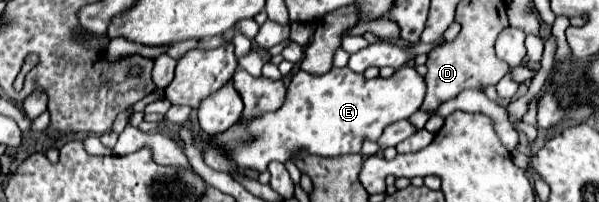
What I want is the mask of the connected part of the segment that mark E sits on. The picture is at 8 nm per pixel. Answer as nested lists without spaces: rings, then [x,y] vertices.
[[[403,65],[387,79],[365,79],[349,67],[333,67],[325,75],[311,75],[299,69],[287,87],[287,97],[279,111],[263,113],[251,121],[241,117],[223,135],[213,135],[211,143],[223,149],[237,167],[253,171],[265,171],[271,161],[285,163],[295,153],[321,157],[359,153],[365,139],[377,141],[387,125],[419,111],[425,89],[423,77],[409,65]]]

